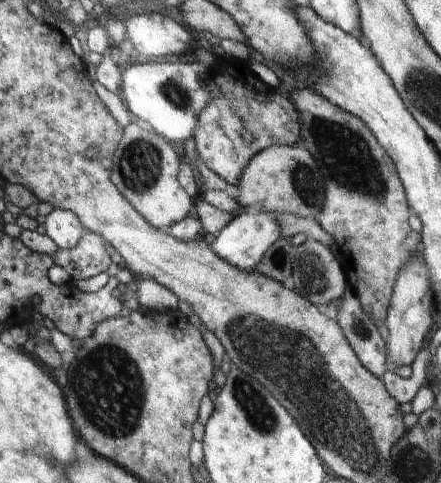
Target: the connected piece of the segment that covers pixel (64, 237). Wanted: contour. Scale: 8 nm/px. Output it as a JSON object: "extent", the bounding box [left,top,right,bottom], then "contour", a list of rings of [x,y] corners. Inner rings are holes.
{"extent":[45,208,84,249],"contour":[[[54,208],[45,219],[45,229],[48,237],[58,248],[72,249],[81,241],[84,227],[73,211]]]}

